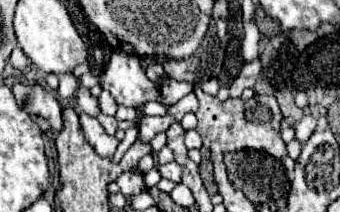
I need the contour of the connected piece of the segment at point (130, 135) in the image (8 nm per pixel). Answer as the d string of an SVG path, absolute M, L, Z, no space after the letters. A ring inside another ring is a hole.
M138 108L136 112L137 115L134 121L134 125L125 132L125 137L122 141L120 141L119 148L117 148L115 156L111 158L111 160L113 160L115 164L117 164L117 162L119 162L121 158L123 158L123 154L127 152L127 150L132 146L132 144L135 142L137 138L139 130L137 122L143 118L143 115L141 114L140 108Z

